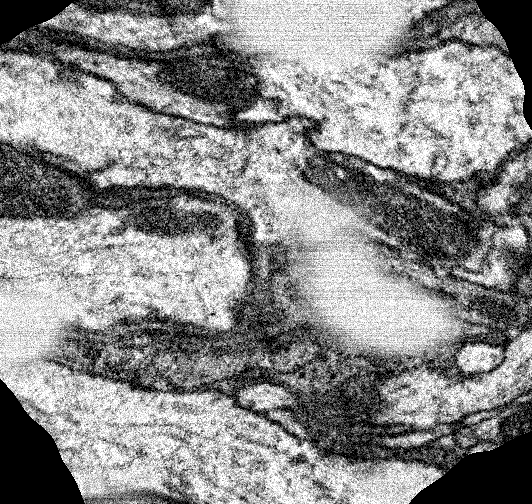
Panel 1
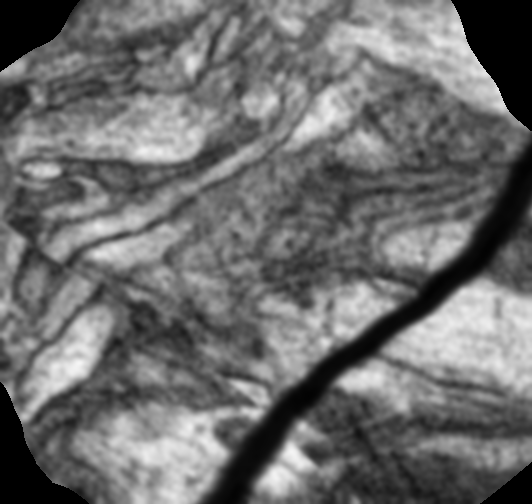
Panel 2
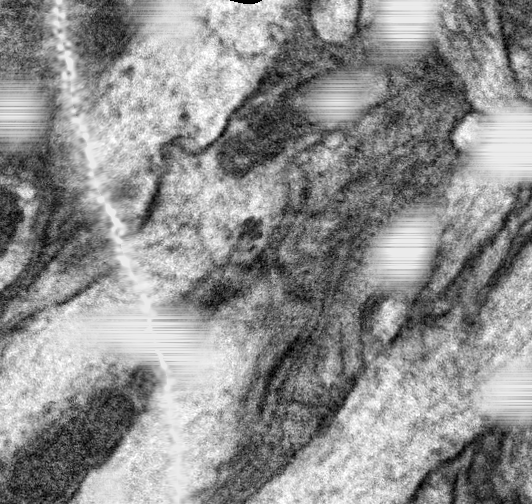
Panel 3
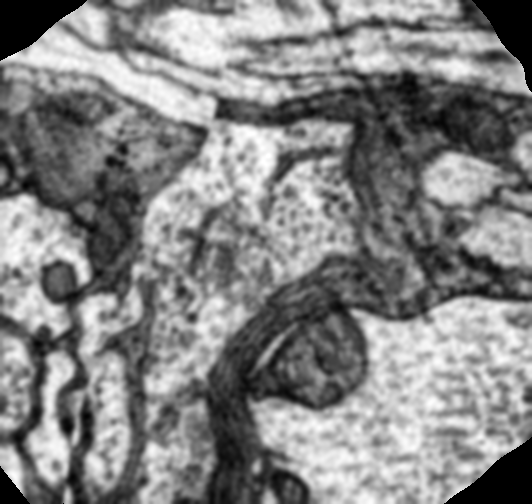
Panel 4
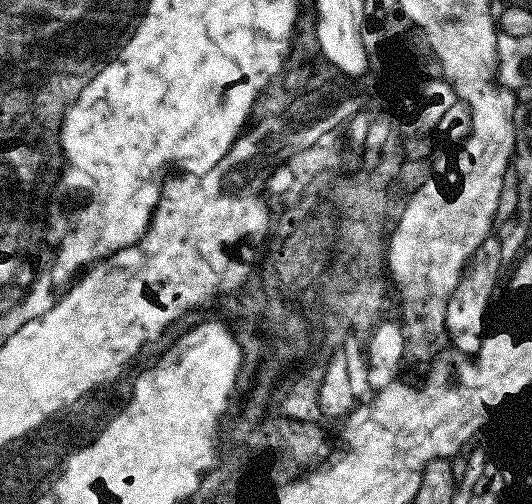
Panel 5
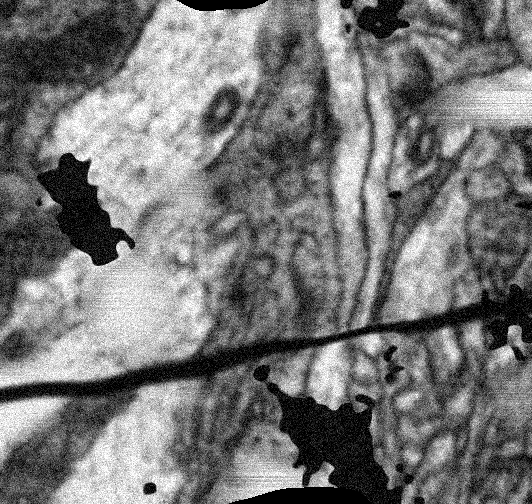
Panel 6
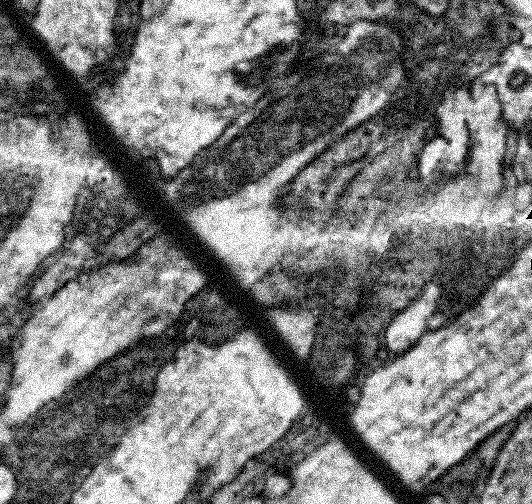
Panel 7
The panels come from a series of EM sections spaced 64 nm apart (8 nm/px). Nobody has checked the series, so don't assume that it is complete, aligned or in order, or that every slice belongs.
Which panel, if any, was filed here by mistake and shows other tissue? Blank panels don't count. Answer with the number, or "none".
4

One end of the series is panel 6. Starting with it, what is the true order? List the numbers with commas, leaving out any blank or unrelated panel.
6, 2, 5, 3, 1, 7

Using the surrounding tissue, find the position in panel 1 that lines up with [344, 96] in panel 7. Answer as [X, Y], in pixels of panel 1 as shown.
[469, 254]

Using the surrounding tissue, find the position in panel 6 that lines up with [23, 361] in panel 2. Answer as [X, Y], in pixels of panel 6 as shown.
[358, 0]

